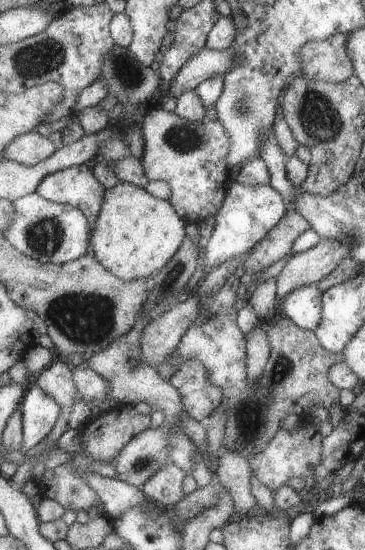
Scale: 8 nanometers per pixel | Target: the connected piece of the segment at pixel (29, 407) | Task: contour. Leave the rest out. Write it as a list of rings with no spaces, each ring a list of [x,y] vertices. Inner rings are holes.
[[[30,384],[29,393],[21,404],[23,444],[19,452],[26,453],[51,432],[63,410],[48,393]]]

